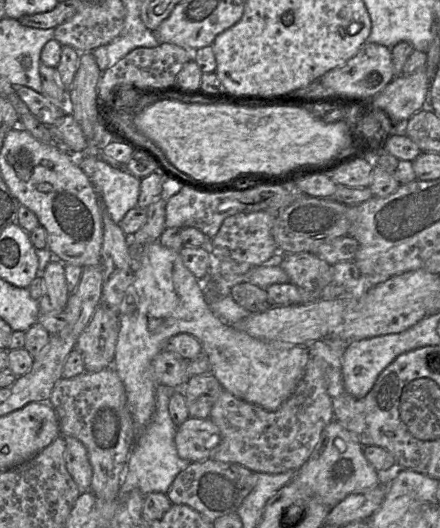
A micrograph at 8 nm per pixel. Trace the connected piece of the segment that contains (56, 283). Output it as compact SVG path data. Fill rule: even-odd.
M51 261L44 273L44 294L38 300L41 313L61 312L65 309L70 293L67 289L64 264Z

